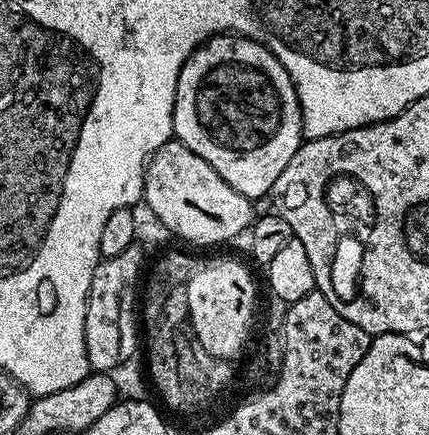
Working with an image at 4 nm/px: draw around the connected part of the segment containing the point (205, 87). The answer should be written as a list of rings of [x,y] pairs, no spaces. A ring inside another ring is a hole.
[[[236,34],[209,37],[205,43],[199,45],[190,54],[187,62],[181,68],[175,90],[175,106],[173,107],[173,136],[180,140],[183,146],[187,146],[195,154],[199,154],[199,158],[203,158],[203,162],[210,164],[215,170],[215,174],[219,174],[219,178],[223,178],[223,182],[227,182],[227,186],[231,186],[239,194],[243,194],[250,202],[268,197],[275,186],[275,178],[279,178],[279,174],[283,174],[287,162],[291,162],[291,158],[295,158],[295,154],[301,149],[303,143],[301,103],[297,97],[295,86],[291,82],[291,74],[285,69],[283,62],[279,62],[279,58],[275,58],[275,54],[271,54],[271,50],[267,50],[267,46],[263,46],[259,42]]]

